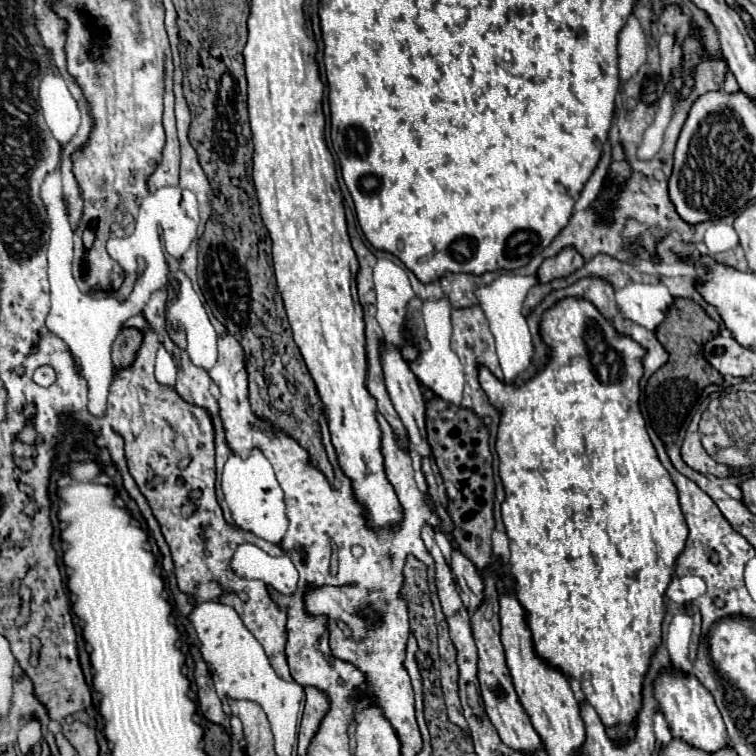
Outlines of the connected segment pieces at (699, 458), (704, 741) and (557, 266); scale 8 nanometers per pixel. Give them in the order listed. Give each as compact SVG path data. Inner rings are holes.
M698 410L692 416L691 422L687 428L686 435L683 441L683 447L681 447L681 457L683 461L703 473L703 475L715 475L715 477L729 477L731 475L731 469L727 465L721 465L717 461L713 461L707 451L703 449L701 441L699 440L699 421L701 420L703 410Z
M673 671L661 673L661 677L655 681L655 695L675 739L687 741L691 747L703 749L705 753L717 753L719 749L725 749L729 745L727 729L723 725L715 699L693 675L675 675Z
M567 247L567 249L563 249L559 255L543 261L543 265L541 265L539 271L537 271L537 279L539 279L539 283L549 283L549 281L553 281L553 279L567 277L567 275L575 273L575 271L581 269L581 267L583 267L581 255L579 255L575 249Z

